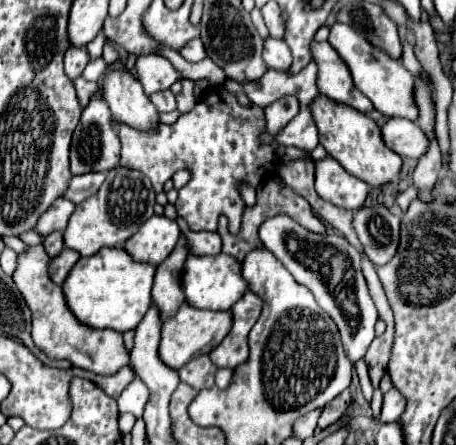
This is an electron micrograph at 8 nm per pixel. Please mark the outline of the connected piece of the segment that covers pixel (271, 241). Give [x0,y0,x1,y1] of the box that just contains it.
[260,214,378,364]

